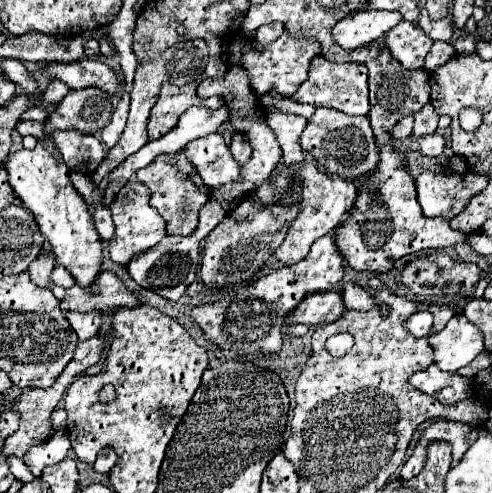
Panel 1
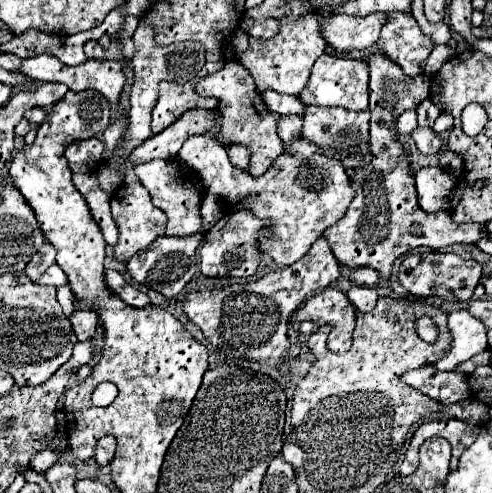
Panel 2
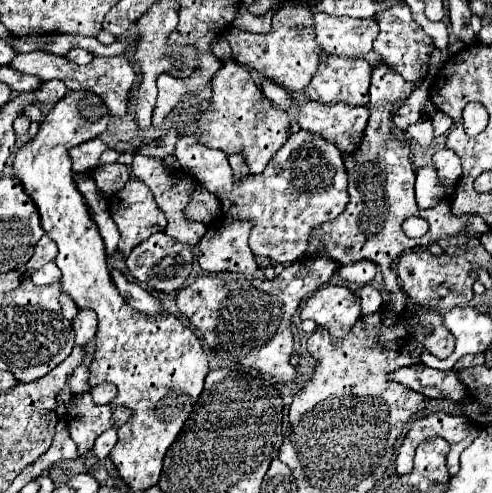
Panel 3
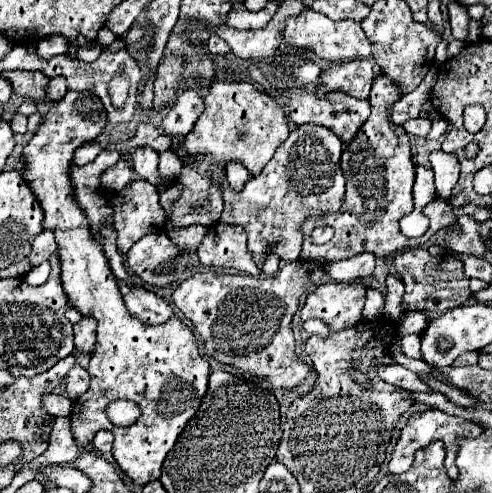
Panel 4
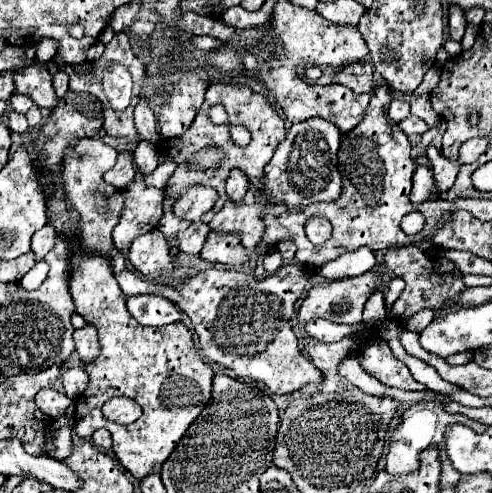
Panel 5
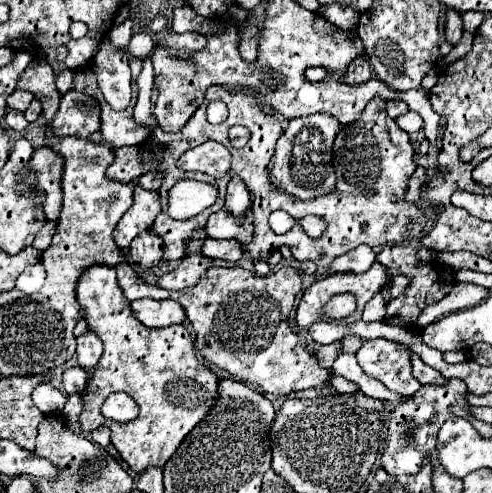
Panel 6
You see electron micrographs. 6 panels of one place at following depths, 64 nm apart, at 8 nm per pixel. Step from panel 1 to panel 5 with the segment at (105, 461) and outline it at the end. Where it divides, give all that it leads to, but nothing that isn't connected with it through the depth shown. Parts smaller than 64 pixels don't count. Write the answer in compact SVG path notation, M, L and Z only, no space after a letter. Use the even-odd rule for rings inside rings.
M104 428L96 430L96 432L92 434L92 444L94 444L94 446L98 446L98 448L102 448L102 450L108 450L108 448L112 446L110 432L108 432L108 430L104 430Z

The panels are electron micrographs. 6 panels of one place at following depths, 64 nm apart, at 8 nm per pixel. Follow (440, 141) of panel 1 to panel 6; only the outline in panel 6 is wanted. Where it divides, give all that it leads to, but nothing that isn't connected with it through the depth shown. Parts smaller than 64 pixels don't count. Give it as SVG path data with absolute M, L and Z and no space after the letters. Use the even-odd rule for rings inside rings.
M408 110L408 112L402 114L402 116L398 116L398 118L396 118L396 124L398 124L402 130L406 130L406 132L416 132L416 130L420 130L420 128L424 126L422 118L420 118L416 112L412 112L412 110Z

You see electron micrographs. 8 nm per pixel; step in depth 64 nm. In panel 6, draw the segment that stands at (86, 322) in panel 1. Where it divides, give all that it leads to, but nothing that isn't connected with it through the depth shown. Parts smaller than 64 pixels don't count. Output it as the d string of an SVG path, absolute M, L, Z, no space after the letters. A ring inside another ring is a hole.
M90 330L84 336L78 336L76 340L78 340L78 348L76 348L78 366L82 370L86 370L88 374L92 374L90 370L94 370L94 366L98 364L100 356L102 356L102 340Z

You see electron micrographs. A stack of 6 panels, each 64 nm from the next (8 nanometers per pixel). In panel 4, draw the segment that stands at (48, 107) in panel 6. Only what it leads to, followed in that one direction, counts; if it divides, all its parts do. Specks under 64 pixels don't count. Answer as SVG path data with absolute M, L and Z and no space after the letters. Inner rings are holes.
M16 70L16 72L2 72L6 80L12 80L12 88L18 96L34 100L34 102L48 102L46 88L50 84L50 78L40 72L28 72L28 70Z

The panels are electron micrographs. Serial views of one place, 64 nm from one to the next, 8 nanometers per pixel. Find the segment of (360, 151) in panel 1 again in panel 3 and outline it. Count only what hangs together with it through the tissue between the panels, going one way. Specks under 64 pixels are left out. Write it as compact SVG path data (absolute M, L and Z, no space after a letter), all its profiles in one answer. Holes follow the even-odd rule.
M300 102L296 110L298 126L310 132L320 132L328 140L336 142L342 154L350 154L360 144L370 110L368 106L352 106L346 102L322 104L322 102Z

